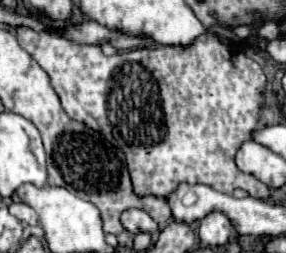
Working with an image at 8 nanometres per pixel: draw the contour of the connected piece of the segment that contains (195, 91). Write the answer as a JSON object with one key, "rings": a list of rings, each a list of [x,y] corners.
{"rings":[[[18,27],[16,29],[16,37],[18,37],[18,43],[22,45],[24,51],[30,53],[30,57],[48,73],[50,77],[50,83],[52,87],[56,89],[56,93],[59,96],[61,105],[67,115],[76,121],[82,122],[91,129],[100,132],[103,139],[106,139],[108,143],[112,143],[114,147],[118,147],[124,157],[126,157],[126,165],[128,165],[128,171],[130,171],[130,179],[132,179],[132,187],[134,187],[134,193],[136,195],[154,195],[154,197],[168,197],[170,193],[174,193],[178,189],[180,183],[204,183],[204,185],[210,185],[214,187],[216,191],[222,191],[222,193],[232,193],[234,189],[244,189],[248,191],[252,197],[256,199],[268,199],[270,195],[270,189],[260,183],[256,177],[248,175],[248,173],[242,173],[236,163],[234,163],[234,155],[238,151],[238,147],[244,143],[244,141],[250,141],[250,135],[256,131],[256,125],[258,125],[258,117],[260,117],[260,107],[264,103],[264,87],[266,87],[266,75],[262,71],[262,67],[250,59],[246,53],[236,53],[236,49],[220,43],[214,35],[200,35],[196,39],[196,43],[192,43],[190,47],[164,47],[160,45],[160,49],[132,49],[132,51],[118,51],[110,57],[106,57],[98,45],[78,45],[78,43],[72,43],[64,37],[58,37],[58,35],[52,35],[52,33],[38,33],[38,31],[32,31],[28,27]]]}

